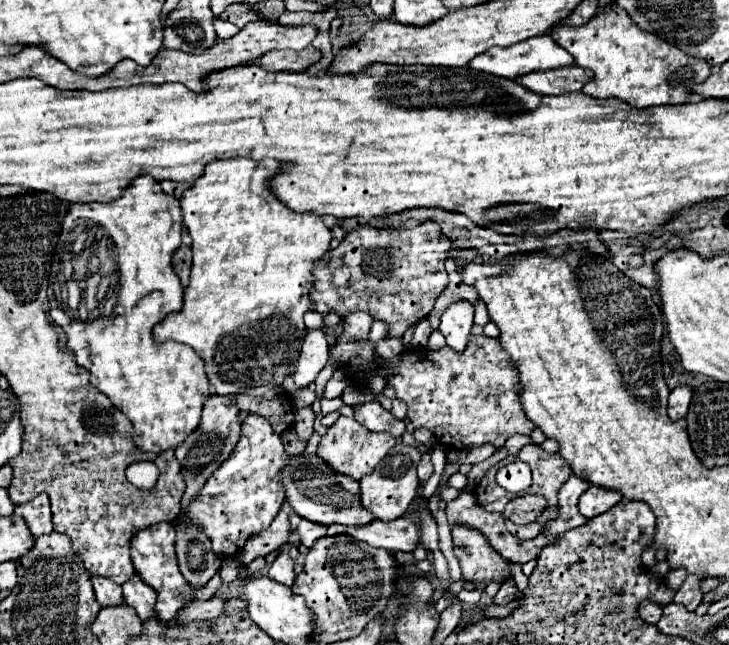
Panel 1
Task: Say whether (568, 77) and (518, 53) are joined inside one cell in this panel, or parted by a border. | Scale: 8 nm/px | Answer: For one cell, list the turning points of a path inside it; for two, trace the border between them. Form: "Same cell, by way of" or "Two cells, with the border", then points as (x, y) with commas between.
Two cells, with the border (516, 81), (520, 76), (525, 76), (532, 72), (556, 71), (556, 68), (567, 68), (576, 65)

